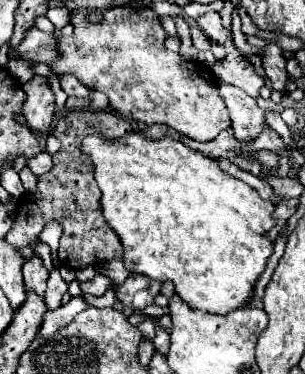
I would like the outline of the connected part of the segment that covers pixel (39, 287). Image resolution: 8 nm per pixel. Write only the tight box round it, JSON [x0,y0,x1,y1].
[24,254,48,296]

